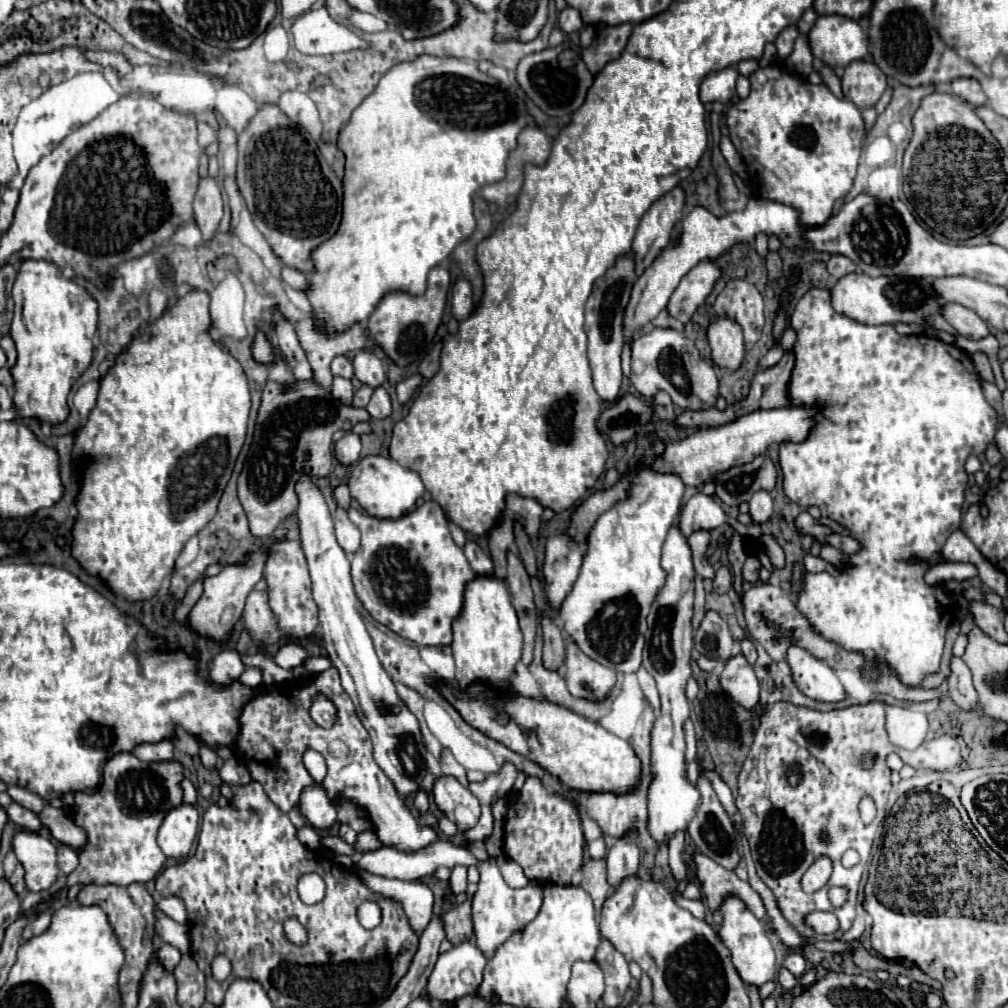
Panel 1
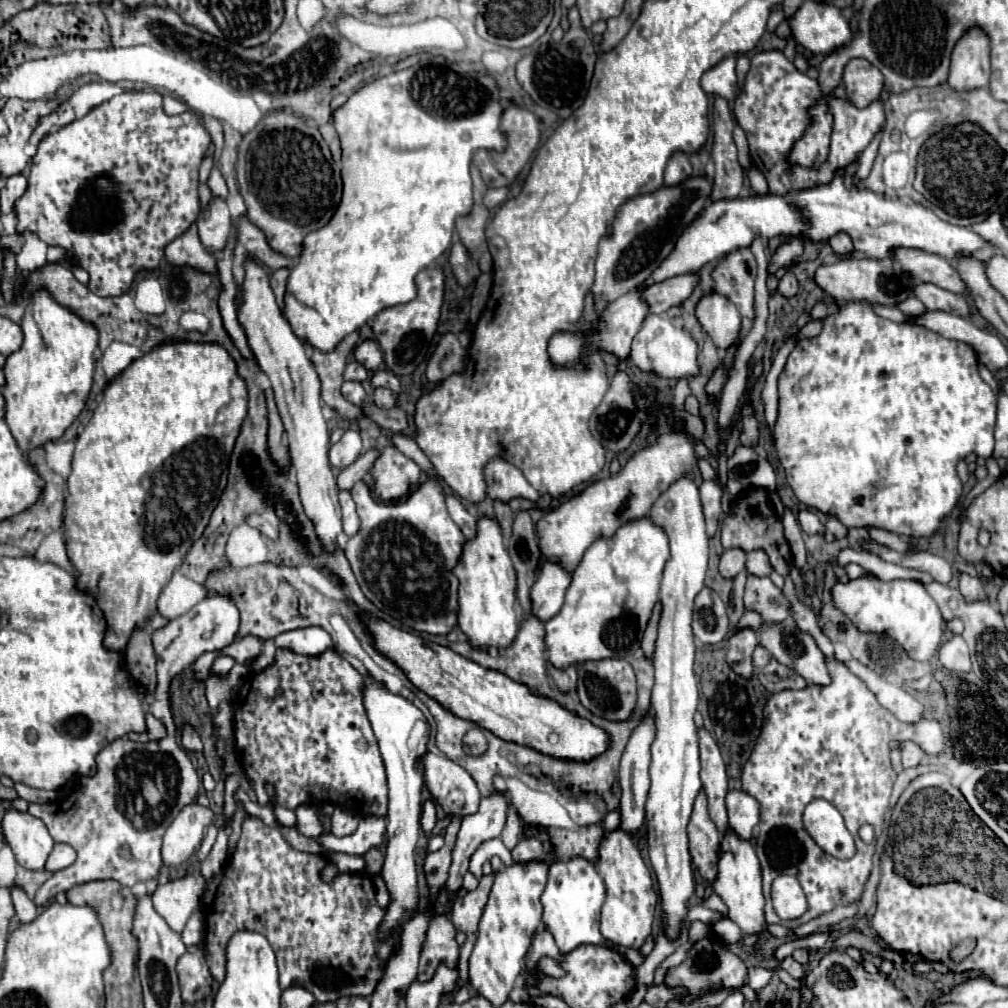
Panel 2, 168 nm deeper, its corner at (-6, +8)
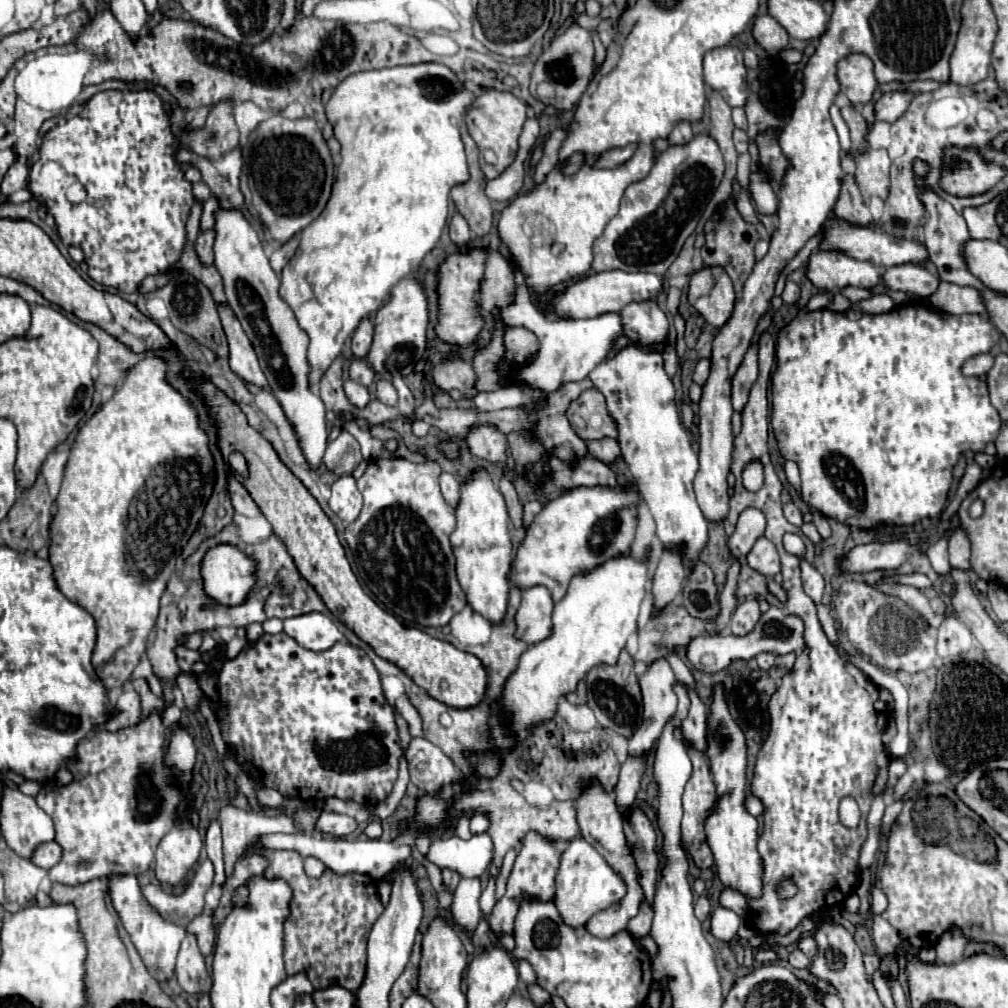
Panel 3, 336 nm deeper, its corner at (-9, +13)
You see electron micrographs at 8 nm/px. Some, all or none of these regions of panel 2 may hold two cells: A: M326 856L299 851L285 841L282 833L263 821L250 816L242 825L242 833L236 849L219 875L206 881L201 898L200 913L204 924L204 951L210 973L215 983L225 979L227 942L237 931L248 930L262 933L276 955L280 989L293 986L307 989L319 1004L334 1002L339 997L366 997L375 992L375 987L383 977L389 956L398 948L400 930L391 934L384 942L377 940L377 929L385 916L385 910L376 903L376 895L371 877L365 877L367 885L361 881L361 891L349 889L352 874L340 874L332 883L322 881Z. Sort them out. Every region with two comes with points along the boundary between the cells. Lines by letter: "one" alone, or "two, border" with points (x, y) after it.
A: one

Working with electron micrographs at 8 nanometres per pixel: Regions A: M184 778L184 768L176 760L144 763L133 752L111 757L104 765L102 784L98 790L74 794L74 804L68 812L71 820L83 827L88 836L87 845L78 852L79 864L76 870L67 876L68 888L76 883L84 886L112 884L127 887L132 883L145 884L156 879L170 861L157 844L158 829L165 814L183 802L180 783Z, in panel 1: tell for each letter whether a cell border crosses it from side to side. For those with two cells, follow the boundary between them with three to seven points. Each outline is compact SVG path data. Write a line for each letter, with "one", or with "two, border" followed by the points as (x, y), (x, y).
A: one

